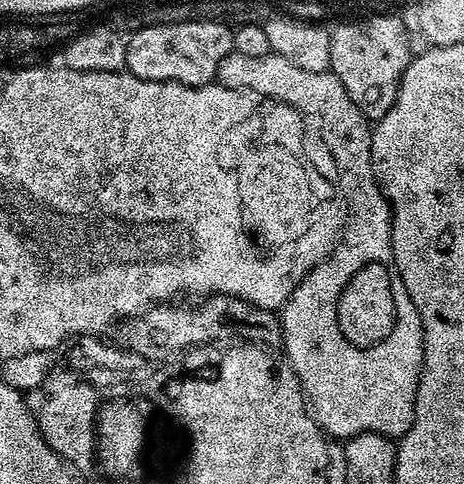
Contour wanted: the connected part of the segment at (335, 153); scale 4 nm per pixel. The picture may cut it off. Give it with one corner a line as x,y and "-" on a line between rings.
238,51
231,52
223,61
219,61
217,78
224,79
230,86
245,86
255,93
263,93
266,100
277,100
289,107
295,107
303,113
313,114
319,119
319,130
323,133
323,141
327,149
331,149
331,157
339,169
343,169
343,181
339,185
347,203
355,203
355,193
361,187
361,181
371,181
373,166
369,160
371,153
371,137
373,127
365,114
347,97
347,89
343,89
343,81
335,77
332,71
323,73
307,73
307,69
299,69
299,65
291,65
287,57
267,54
263,57
247,57

